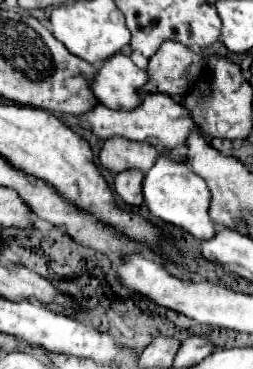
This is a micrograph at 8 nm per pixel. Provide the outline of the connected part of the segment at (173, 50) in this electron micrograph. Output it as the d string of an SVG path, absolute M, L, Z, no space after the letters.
M166 40L148 60L148 82L140 90L142 94L164 92L168 96L180 96L198 78L204 66L204 56L198 58L198 54L186 46Z

